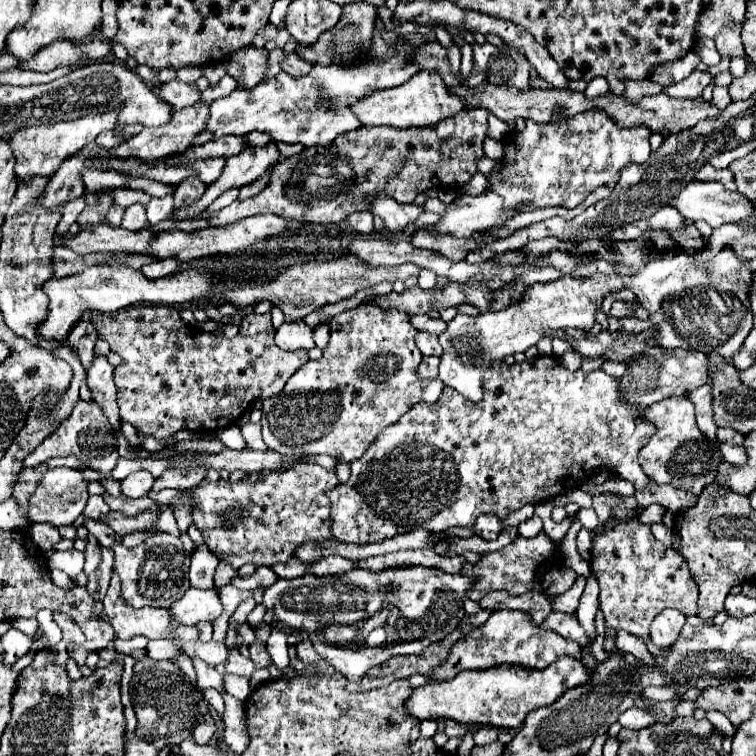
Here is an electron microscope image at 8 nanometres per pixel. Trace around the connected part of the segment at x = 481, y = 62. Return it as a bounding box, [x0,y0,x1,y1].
[474,44,530,88]

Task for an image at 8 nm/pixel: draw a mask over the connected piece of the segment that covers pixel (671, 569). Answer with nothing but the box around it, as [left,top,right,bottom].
[592,518,698,640]

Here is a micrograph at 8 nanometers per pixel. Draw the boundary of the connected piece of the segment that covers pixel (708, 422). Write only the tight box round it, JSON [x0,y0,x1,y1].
[688,382,718,442]

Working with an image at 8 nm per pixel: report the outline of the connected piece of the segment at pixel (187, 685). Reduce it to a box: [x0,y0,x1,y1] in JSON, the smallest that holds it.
[130,658,210,750]

